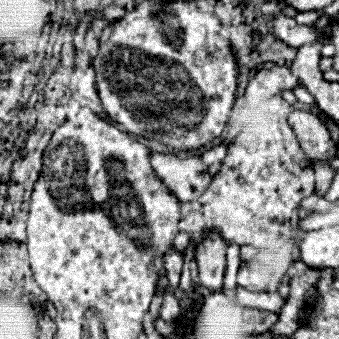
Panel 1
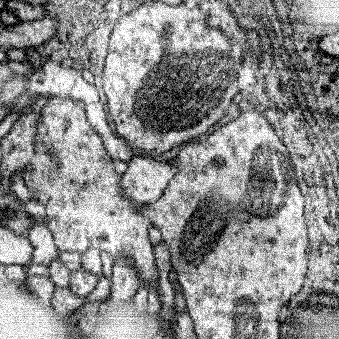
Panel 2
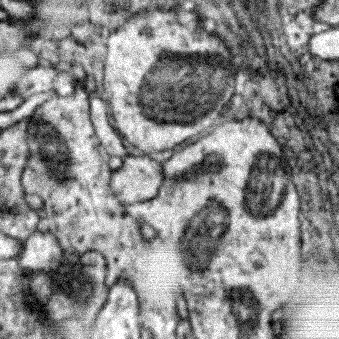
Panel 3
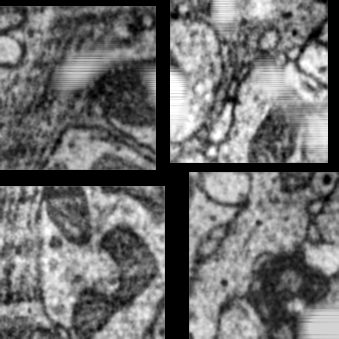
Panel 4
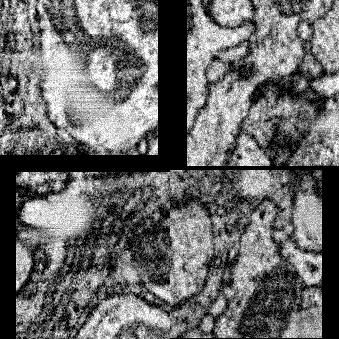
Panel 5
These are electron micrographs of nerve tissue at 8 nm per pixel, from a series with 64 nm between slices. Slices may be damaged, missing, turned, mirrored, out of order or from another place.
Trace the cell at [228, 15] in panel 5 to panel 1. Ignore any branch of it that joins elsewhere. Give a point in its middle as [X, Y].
[187, 178]

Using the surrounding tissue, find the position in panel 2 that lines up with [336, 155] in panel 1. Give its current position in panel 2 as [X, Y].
[2, 155]

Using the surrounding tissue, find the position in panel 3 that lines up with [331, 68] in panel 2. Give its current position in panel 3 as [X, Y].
[331, 68]

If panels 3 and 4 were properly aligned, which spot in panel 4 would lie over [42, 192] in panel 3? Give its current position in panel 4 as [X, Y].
[315, 194]

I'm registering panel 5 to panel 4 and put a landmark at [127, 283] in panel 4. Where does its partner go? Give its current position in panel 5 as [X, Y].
[120, 82]

